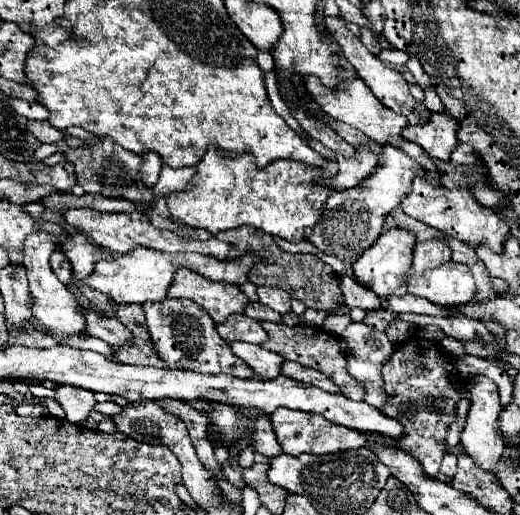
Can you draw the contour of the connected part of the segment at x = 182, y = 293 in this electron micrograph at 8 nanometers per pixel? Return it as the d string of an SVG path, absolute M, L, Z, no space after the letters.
M186 267L178 269L166 297L190 299L214 319L214 323L224 323L232 313L244 313L248 297L238 289L238 285L224 281L202 279L200 273L194 273Z

